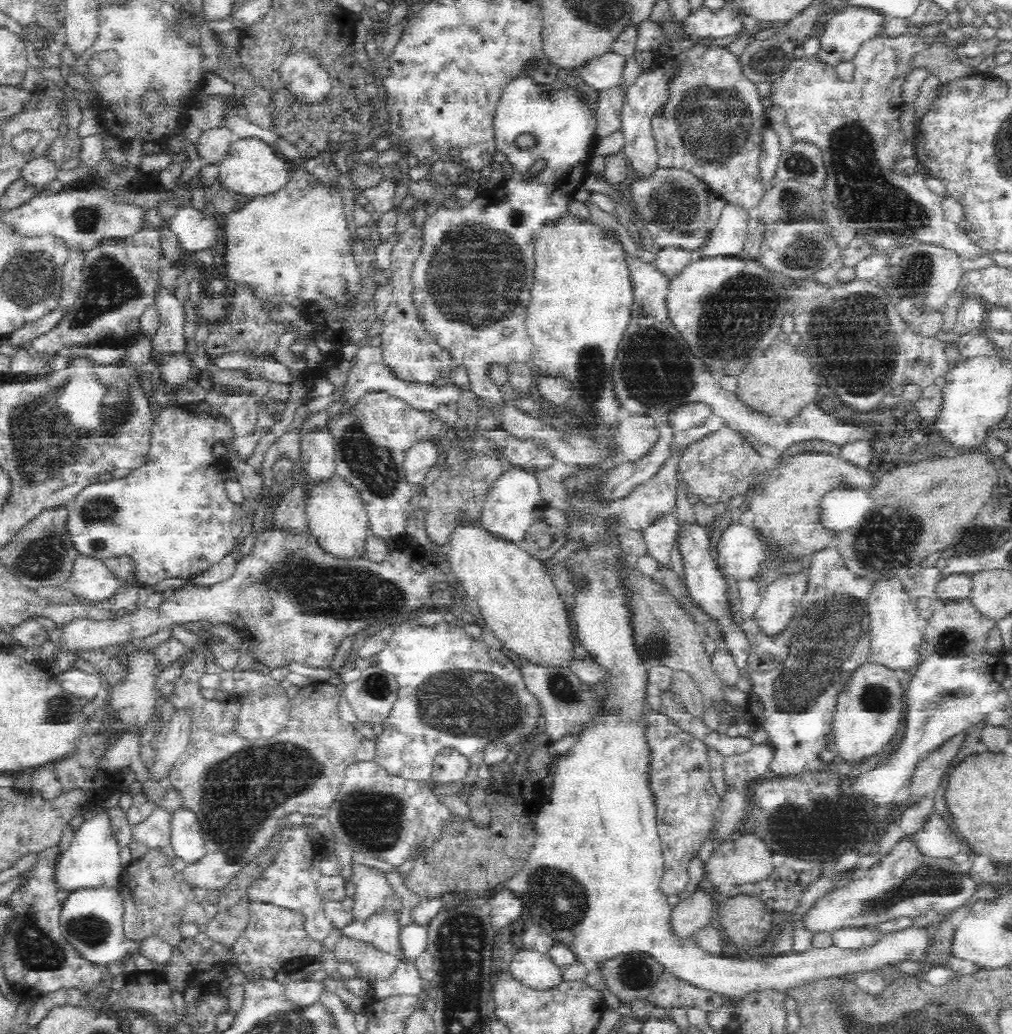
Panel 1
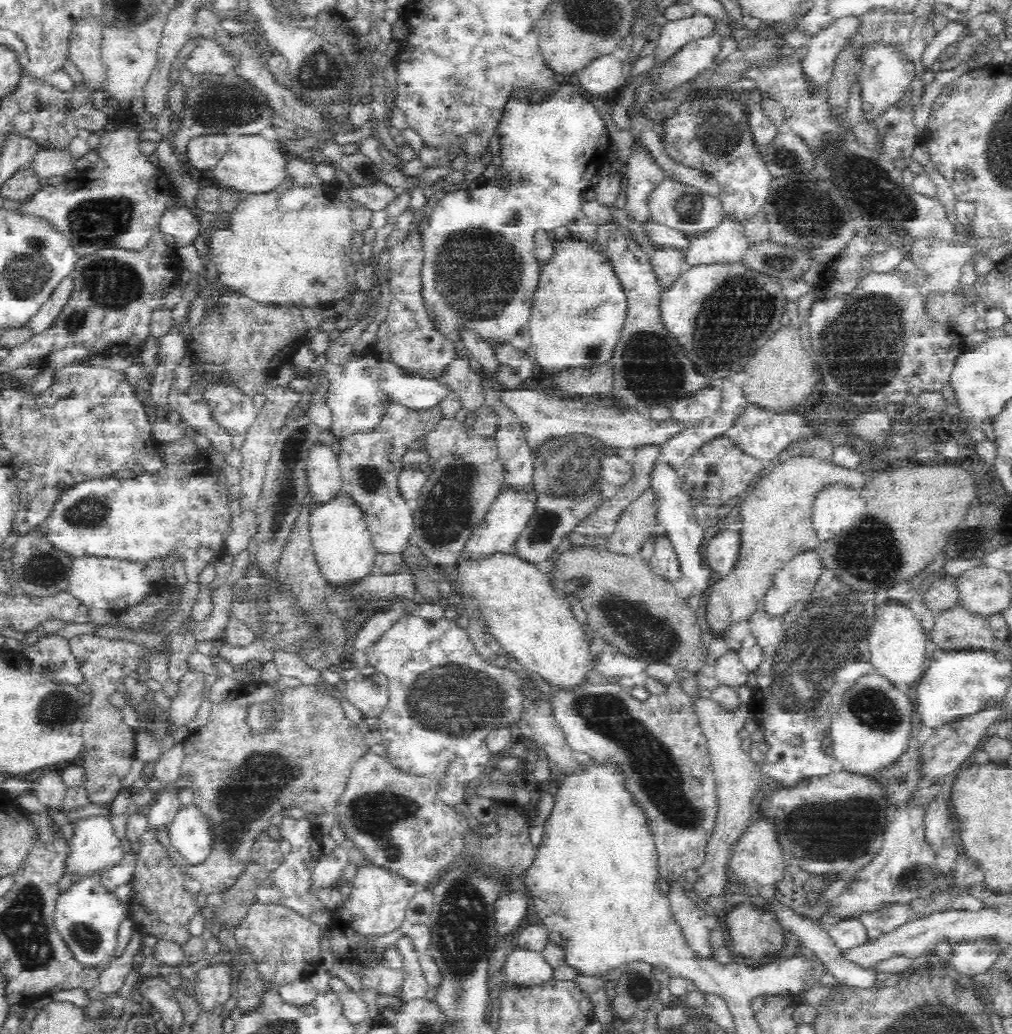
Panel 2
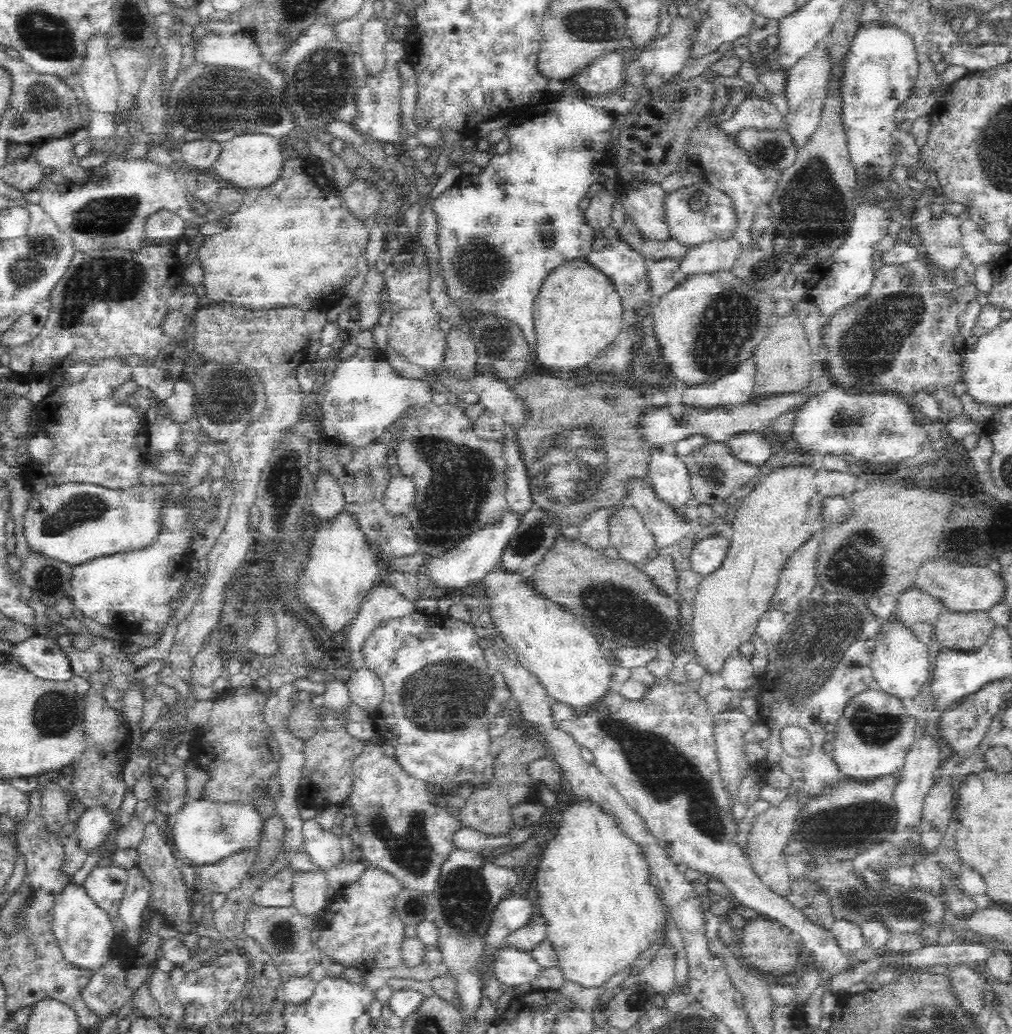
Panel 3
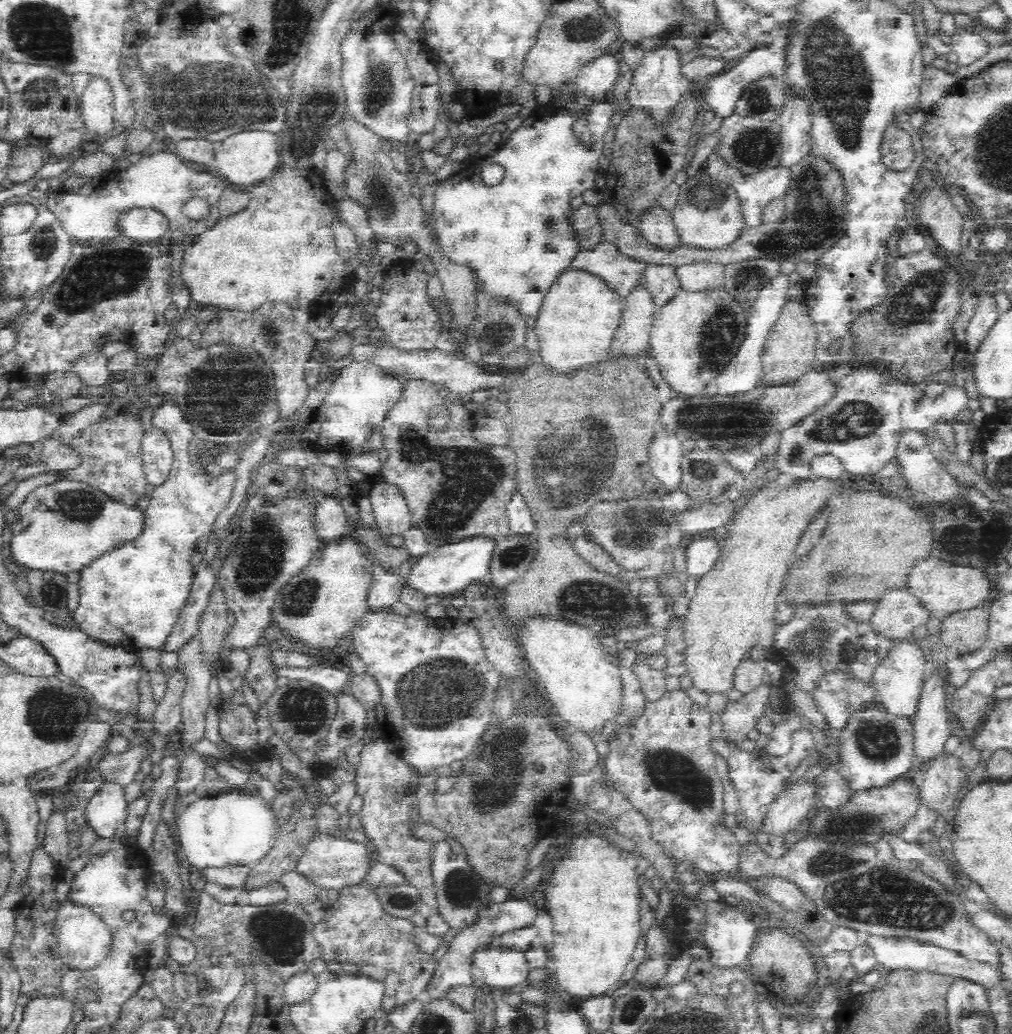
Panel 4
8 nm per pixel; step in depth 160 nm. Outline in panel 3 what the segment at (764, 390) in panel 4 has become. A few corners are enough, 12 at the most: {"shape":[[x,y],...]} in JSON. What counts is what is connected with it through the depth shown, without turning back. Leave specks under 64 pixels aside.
{"shape":[[810,388],[739,405],[650,406],[651,448],[703,436],[728,446],[765,433],[810,400]]}

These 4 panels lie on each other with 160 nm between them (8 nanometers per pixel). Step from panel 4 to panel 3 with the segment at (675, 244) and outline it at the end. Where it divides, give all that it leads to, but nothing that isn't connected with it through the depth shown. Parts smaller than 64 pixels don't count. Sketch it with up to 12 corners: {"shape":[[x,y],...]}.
{"shape":[[658,184],[620,193],[626,218],[648,240],[671,240]]}

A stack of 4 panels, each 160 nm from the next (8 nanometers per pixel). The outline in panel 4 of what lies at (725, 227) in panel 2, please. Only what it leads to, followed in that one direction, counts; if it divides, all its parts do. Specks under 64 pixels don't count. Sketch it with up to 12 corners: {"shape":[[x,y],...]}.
{"shape":[[724,265],[675,268],[684,292],[723,289]]}

